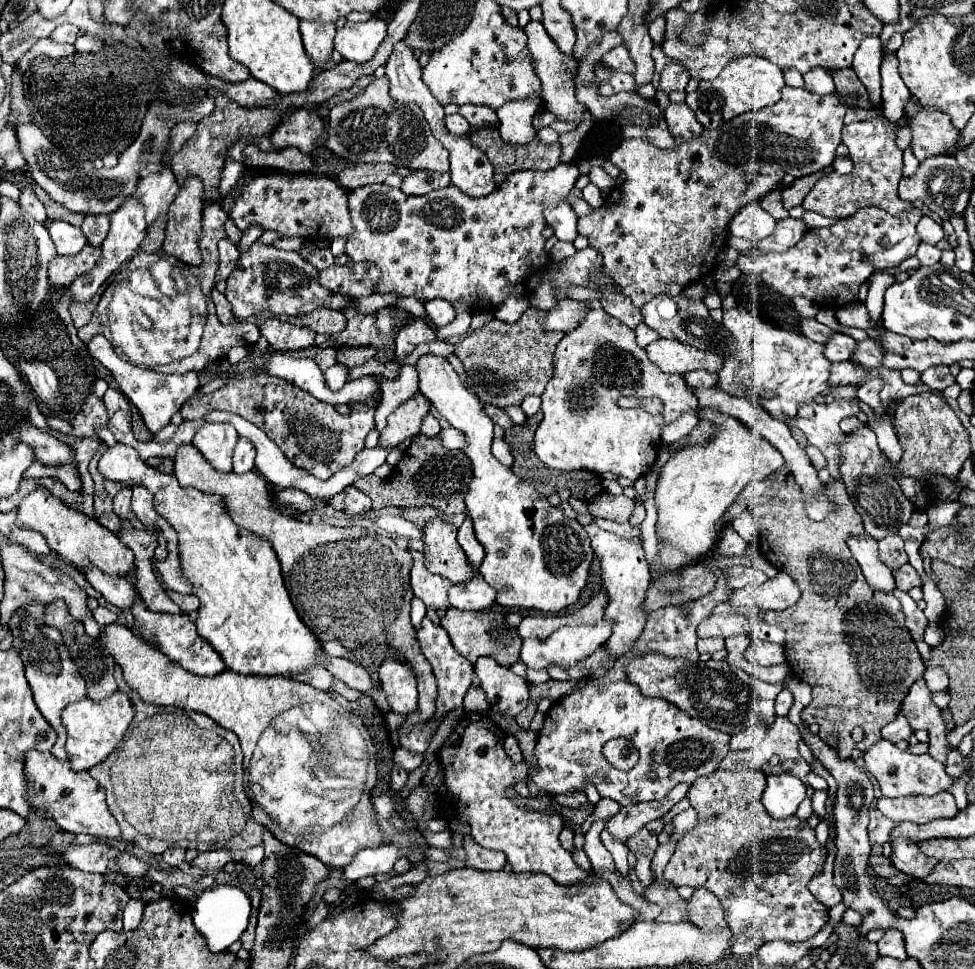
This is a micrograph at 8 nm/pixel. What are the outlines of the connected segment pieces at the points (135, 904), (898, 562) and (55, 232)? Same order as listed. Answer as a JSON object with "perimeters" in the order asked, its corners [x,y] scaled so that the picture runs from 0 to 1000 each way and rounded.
{"perimeters":[[[[134,929],[126,941],[126,954],[128,954],[128,960],[138,960],[147,947],[147,929]]],[[[910,551],[910,553],[904,555],[899,561],[902,561],[902,576],[904,576],[904,580],[906,580],[910,586],[920,588],[920,586],[924,586],[926,582],[932,580],[930,570],[926,568],[926,557],[924,557],[924,553],[920,553],[920,551]]],[[[52,229],[50,241],[52,241],[56,256],[63,264],[65,262],[79,262],[89,252],[85,237],[79,233],[73,233],[69,229]]]]}

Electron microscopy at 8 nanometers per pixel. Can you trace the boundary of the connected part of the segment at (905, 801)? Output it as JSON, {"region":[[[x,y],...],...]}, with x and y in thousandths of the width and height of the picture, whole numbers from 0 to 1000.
{"region":[[[973,817],[961,821],[926,821],[926,824],[902,824],[899,834],[916,848],[938,848],[951,850],[961,844],[979,842],[982,832]]]}

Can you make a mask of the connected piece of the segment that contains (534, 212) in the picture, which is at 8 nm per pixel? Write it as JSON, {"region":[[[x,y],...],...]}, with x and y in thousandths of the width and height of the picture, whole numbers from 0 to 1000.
{"region":[[[573,169],[561,178],[553,178],[553,175],[530,175],[526,180],[520,182],[520,186],[510,192],[502,202],[495,202],[495,204],[483,204],[475,198],[471,198],[471,194],[467,192],[458,192],[458,194],[452,194],[452,196],[446,196],[446,198],[440,198],[440,200],[434,200],[434,202],[417,202],[413,200],[409,194],[401,194],[397,190],[376,190],[376,192],[370,192],[370,194],[364,194],[358,198],[358,219],[360,219],[360,229],[364,231],[364,244],[360,248],[356,248],[356,258],[354,262],[362,266],[362,270],[368,270],[368,268],[381,268],[383,272],[387,272],[391,277],[391,289],[387,293],[387,301],[395,303],[395,301],[407,301],[409,305],[428,305],[430,310],[438,312],[442,308],[454,308],[463,314],[469,314],[469,312],[479,312],[479,318],[483,322],[491,320],[491,318],[510,318],[512,314],[518,312],[518,308],[522,305],[543,305],[545,299],[549,299],[553,295],[553,291],[557,291],[557,287],[563,287],[567,291],[567,301],[569,301],[569,308],[571,310],[579,310],[582,308],[582,297],[584,295],[598,295],[598,297],[604,297],[608,293],[608,285],[616,279],[616,264],[612,258],[608,256],[600,256],[600,258],[594,258],[592,262],[582,266],[582,268],[575,268],[571,270],[571,277],[569,272],[565,270],[565,266],[561,264],[559,260],[559,246],[557,246],[557,236],[559,235],[559,223],[557,223],[557,217],[563,215],[563,213],[569,213],[571,208],[579,206],[586,198],[586,194],[590,192],[594,184],[594,173],[590,169]]]}

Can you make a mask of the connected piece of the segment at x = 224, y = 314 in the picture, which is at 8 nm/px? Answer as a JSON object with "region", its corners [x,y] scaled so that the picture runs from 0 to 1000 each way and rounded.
{"region":[[[218,297],[216,305],[218,305],[221,318],[223,318],[223,328],[225,328],[229,334],[237,334],[237,332],[241,332],[243,328],[239,326],[239,322],[237,322],[237,314],[233,312],[233,308],[231,308],[223,297]]]}

